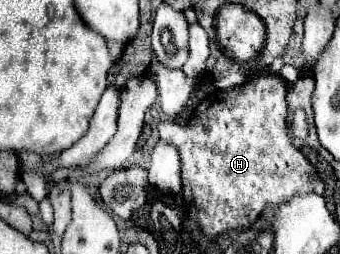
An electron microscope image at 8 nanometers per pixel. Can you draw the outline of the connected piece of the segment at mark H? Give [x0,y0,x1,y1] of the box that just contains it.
[159,69,317,237]

